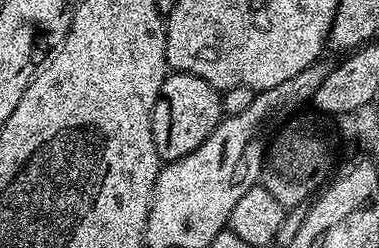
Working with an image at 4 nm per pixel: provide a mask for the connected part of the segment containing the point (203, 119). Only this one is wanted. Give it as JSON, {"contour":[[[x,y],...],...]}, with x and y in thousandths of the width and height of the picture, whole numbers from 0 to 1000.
{"contour":[[[451,286],[422,347],[417,407],[401,460],[401,556],[412,573],[417,641],[427,653],[472,645],[485,621],[507,621],[517,589],[570,524],[591,476],[586,371],[565,355],[538,315],[493,290]]]}

